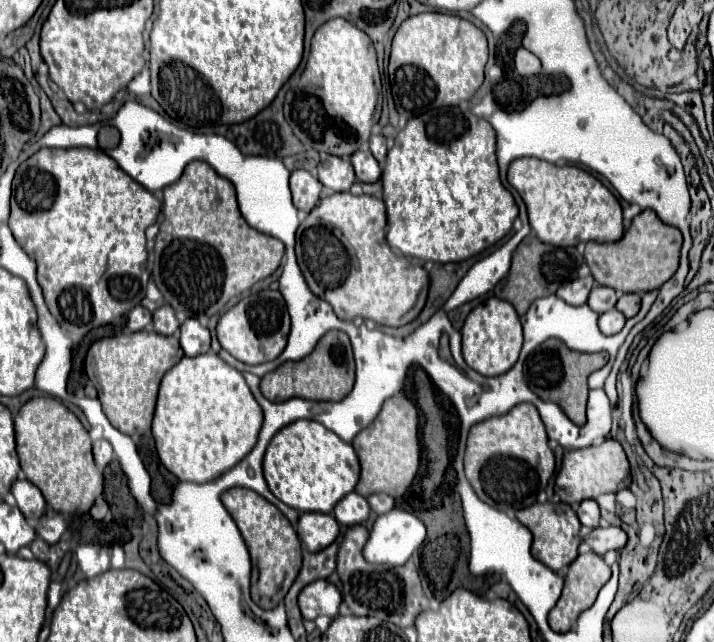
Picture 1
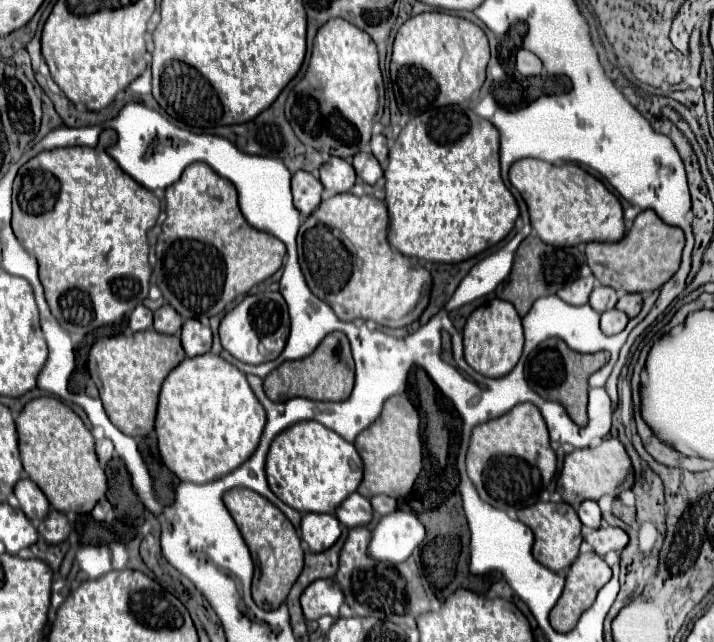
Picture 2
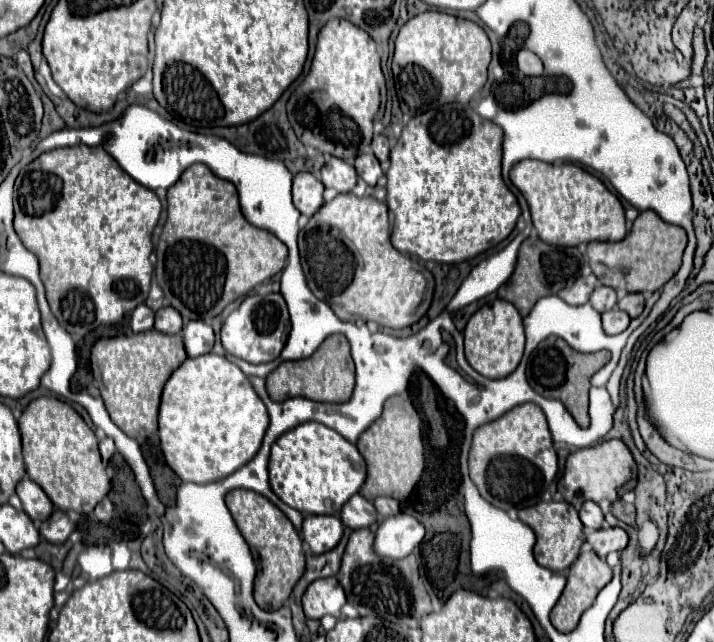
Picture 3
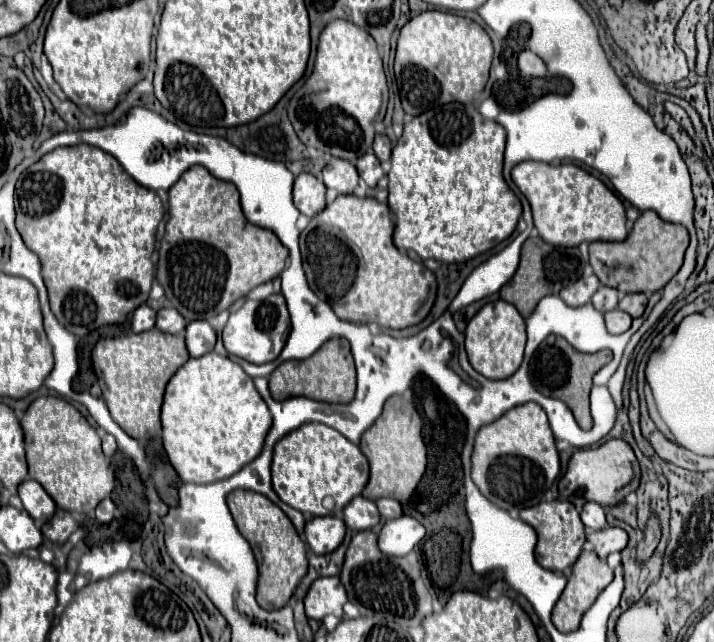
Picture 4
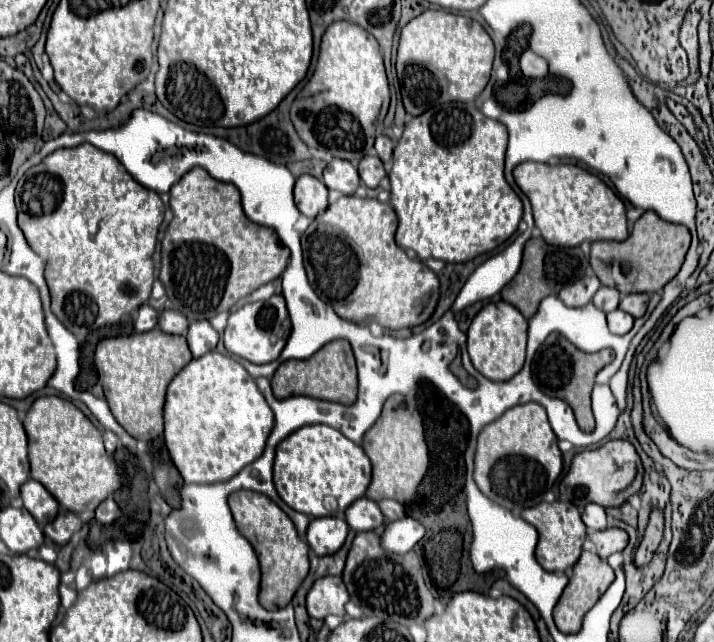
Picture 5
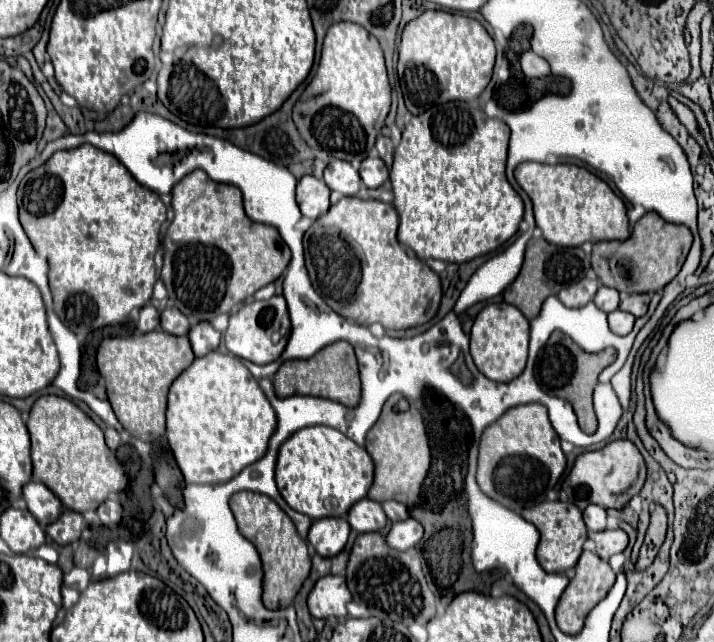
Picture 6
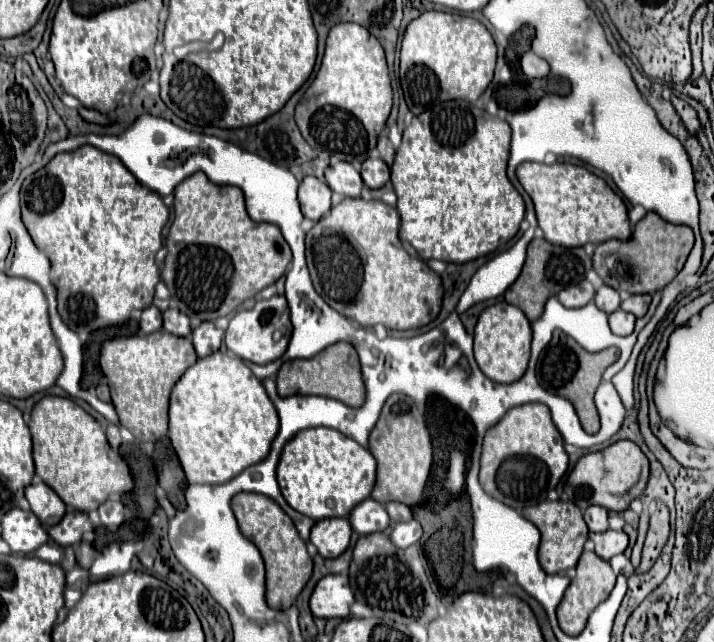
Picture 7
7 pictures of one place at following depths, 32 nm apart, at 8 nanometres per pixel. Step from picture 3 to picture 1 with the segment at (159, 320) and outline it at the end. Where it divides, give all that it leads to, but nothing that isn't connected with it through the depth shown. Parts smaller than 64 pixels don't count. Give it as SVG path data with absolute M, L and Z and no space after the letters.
M168 304L160 306L160 308L154 312L152 324L154 324L154 330L156 330L158 334L164 334L164 336L176 334L176 332L178 332L178 326L180 326L180 322L178 322L176 316L174 316L174 310L172 310Z

